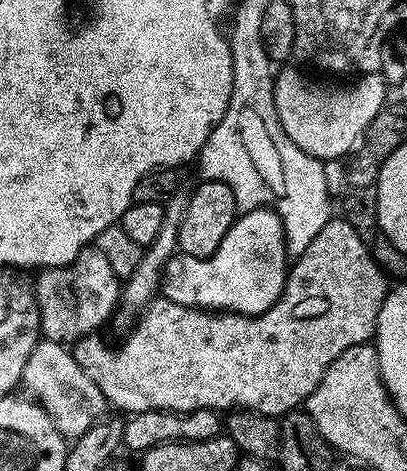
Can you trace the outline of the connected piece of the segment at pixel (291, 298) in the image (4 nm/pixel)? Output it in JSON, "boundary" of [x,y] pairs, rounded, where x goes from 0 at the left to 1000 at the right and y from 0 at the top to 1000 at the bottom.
{"boundary":[[[816,465],[799,473],[799,482],[789,482],[789,490],[779,490],[779,499],[769,499],[769,516],[759,516],[759,524],[749,524],[744,539],[722,548],[720,561],[705,573],[705,597],[695,603],[695,624],[686,631],[681,643],[671,643],[671,652],[661,652],[661,660],[634,665],[629,673],[607,673],[600,665],[455,652],[445,643],[425,643],[413,631],[393,628],[342,667],[339,682],[305,713],[314,715],[285,741],[270,741],[243,718],[243,711],[226,711],[201,715],[197,724],[182,726],[179,747],[189,771],[209,788],[209,796],[219,796],[219,805],[229,805],[229,813],[238,813],[238,822],[248,822],[265,862],[283,866],[285,860],[287,866],[305,868],[305,879],[312,881],[346,873],[386,873],[388,868],[418,877],[462,877],[486,868],[523,868],[531,873],[577,870],[649,877],[654,885],[686,890],[693,887],[698,877],[732,870],[752,854],[754,841],[774,828],[779,813],[789,813],[794,792],[833,760],[838,745],[857,745],[857,737],[870,732],[904,730],[919,718],[926,669],[936,660],[941,637],[951,633],[956,620],[956,603],[951,605],[951,601],[956,601],[953,584],[931,569],[931,563],[912,544],[907,522],[880,505],[877,490],[845,465]]]}

